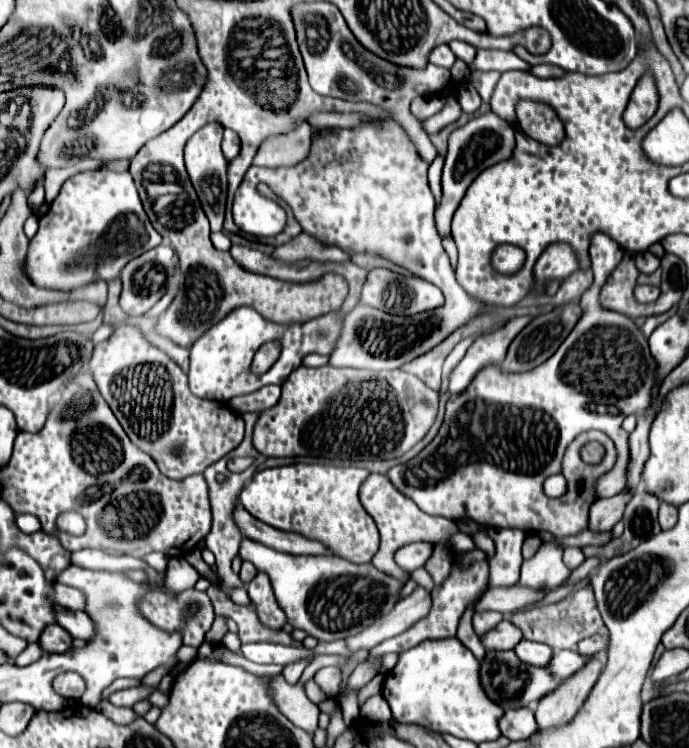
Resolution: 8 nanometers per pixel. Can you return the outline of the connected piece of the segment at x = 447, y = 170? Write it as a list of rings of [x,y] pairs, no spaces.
[[[488,112],[484,116],[476,116],[468,124],[460,126],[458,130],[454,130],[450,134],[448,154],[446,154],[444,172],[442,172],[442,202],[436,208],[436,228],[438,228],[440,236],[450,234],[450,220],[452,220],[460,200],[464,198],[464,192],[472,184],[472,180],[482,170],[486,170],[502,160],[508,160],[512,156],[514,144],[516,144],[514,142],[514,128],[508,122],[504,122],[502,118],[498,118],[494,112]]]

